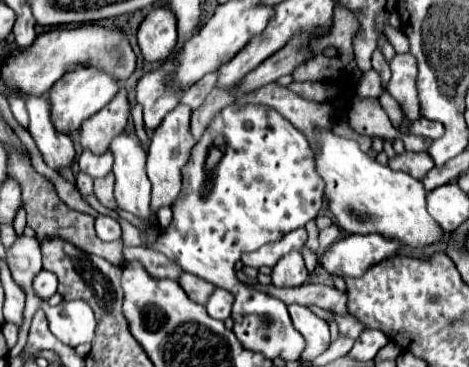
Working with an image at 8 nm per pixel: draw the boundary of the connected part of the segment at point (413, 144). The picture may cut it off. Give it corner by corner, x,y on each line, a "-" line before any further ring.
403,133
401,139
405,143
405,149
409,149
409,151
427,151
429,149
429,143
425,143
425,139
417,139
409,133

